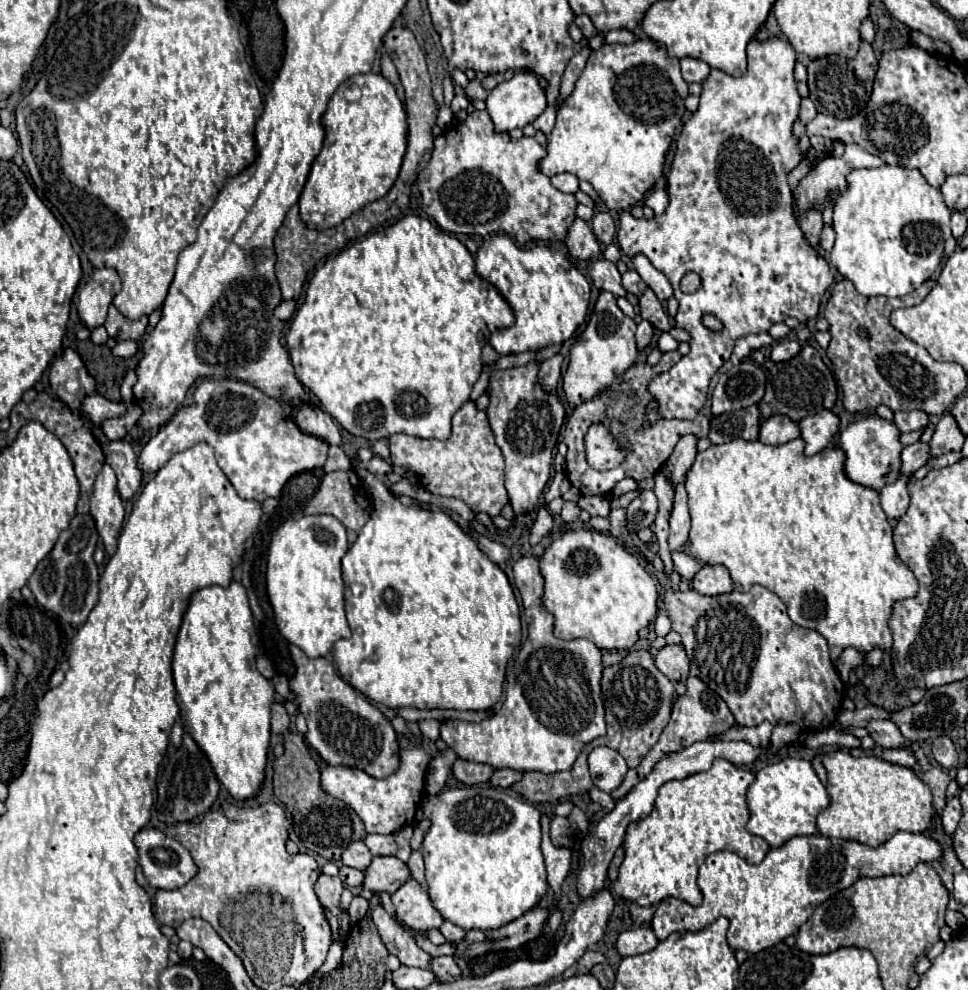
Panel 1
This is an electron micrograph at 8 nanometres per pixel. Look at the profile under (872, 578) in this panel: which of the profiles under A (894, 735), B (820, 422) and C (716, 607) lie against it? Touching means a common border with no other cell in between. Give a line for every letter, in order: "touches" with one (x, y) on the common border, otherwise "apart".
A: apart
B: touches (813, 454)
C: touches (790, 617)

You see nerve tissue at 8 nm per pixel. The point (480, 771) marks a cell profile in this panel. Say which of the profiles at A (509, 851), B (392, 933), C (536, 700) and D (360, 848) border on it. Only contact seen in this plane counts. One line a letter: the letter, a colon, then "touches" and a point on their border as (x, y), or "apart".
A: touches (467, 785)
B: apart
C: touches (476, 761)
D: apart

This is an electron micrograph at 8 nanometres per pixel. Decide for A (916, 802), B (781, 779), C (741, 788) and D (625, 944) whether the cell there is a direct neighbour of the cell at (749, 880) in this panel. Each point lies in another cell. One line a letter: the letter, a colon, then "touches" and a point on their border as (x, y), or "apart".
A: touches (867, 844)
B: touches (792, 838)
C: touches (697, 876)
D: touches (654, 933)

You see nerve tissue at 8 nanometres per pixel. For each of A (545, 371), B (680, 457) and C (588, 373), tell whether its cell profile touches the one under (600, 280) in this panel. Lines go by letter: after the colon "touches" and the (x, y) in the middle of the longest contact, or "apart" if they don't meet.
A: apart
B: apart
C: touches (609, 292)

